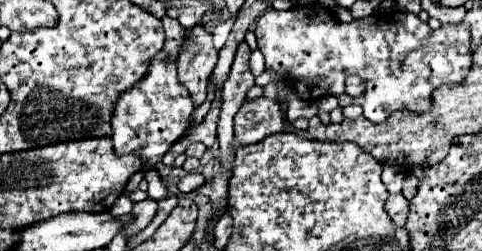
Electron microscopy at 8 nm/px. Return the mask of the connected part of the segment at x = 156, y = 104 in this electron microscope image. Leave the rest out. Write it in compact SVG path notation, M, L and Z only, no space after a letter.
M163 17L165 25L165 47L151 61L149 73L133 89L117 99L117 109L113 113L113 145L117 155L135 153L145 165L157 165L169 147L179 141L189 129L189 117L193 113L193 103L187 89L177 81L177 57L184 42L185 29L177 19Z

